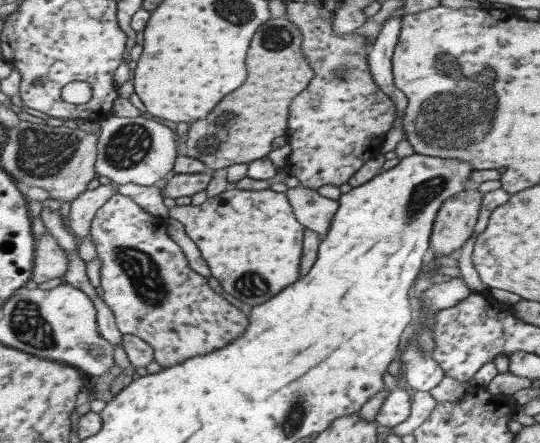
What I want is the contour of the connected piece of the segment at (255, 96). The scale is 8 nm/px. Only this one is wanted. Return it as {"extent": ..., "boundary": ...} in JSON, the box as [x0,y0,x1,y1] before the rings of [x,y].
{"extent":[182,17,313,172],"boundary":[[[286,17],[269,18],[260,24],[253,33],[251,44],[246,50],[247,78],[245,78],[245,82],[237,90],[233,90],[233,94],[227,94],[225,98],[221,98],[221,102],[213,108],[213,112],[188,124],[182,154],[201,162],[207,171],[212,172],[225,170],[226,167],[234,164],[249,164],[267,157],[269,151],[272,150],[271,140],[281,136],[287,128],[287,106],[289,106],[291,98],[297,96],[313,76],[313,72],[309,70],[309,63],[300,51],[300,44],[300,30]]]}

